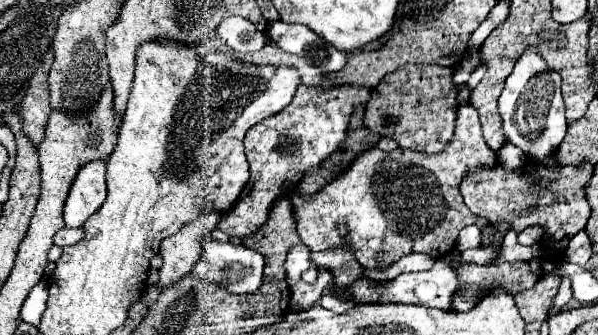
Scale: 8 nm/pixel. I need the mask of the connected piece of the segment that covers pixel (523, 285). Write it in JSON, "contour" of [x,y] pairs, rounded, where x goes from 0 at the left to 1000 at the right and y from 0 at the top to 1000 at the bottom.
{"contour":[[[756,752],[749,770],[769,830],[766,878],[759,878],[759,925],[766,931],[789,925],[806,896],[806,884],[813,884],[826,854],[843,860],[846,878],[853,884],[863,884],[866,872],[886,866],[896,848],[893,818],[880,806],[880,782],[789,794],[789,788],[759,788],[763,752]]]}

